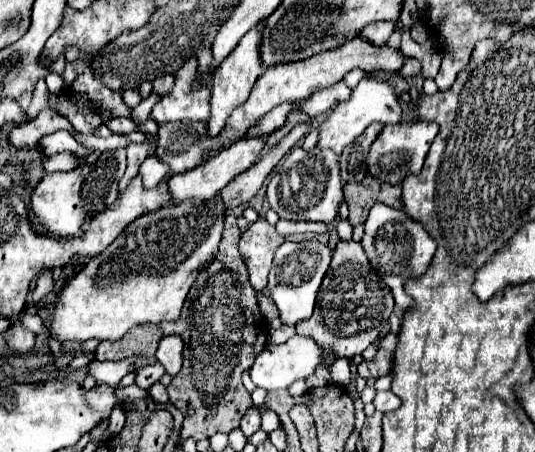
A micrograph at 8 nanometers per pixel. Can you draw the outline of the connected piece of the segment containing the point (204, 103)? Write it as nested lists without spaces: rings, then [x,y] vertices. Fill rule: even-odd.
[[[196,59],[184,61],[184,65],[174,73],[174,87],[162,95],[162,99],[152,109],[158,125],[168,121],[208,121],[211,93],[207,87],[190,91],[194,73]]]

